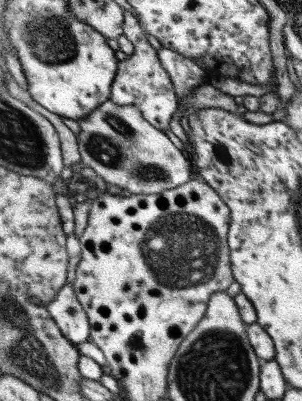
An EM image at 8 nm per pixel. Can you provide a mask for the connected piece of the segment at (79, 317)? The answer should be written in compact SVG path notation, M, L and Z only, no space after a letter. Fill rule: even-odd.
M64 283L46 306L60 333L74 345L85 342L90 326L83 307L73 294L72 283Z

